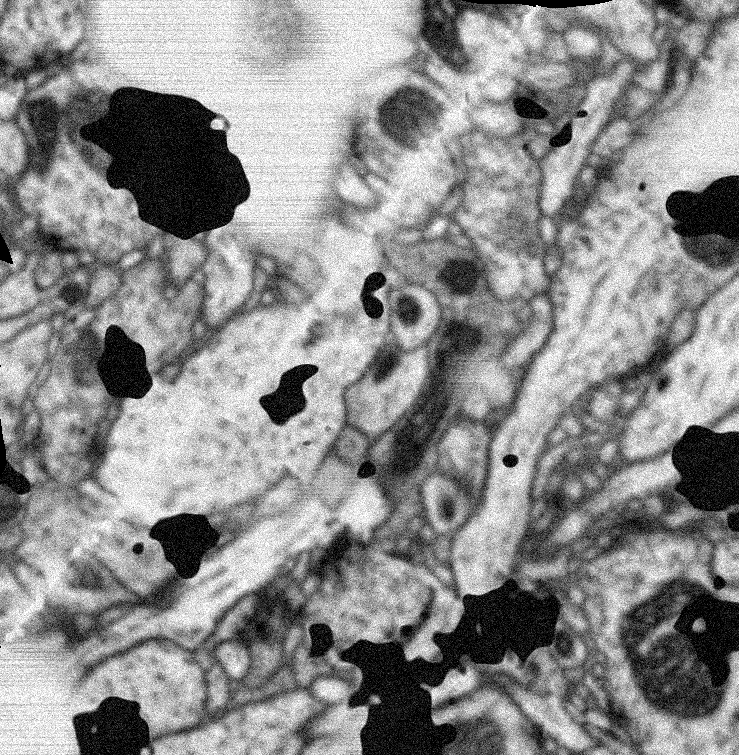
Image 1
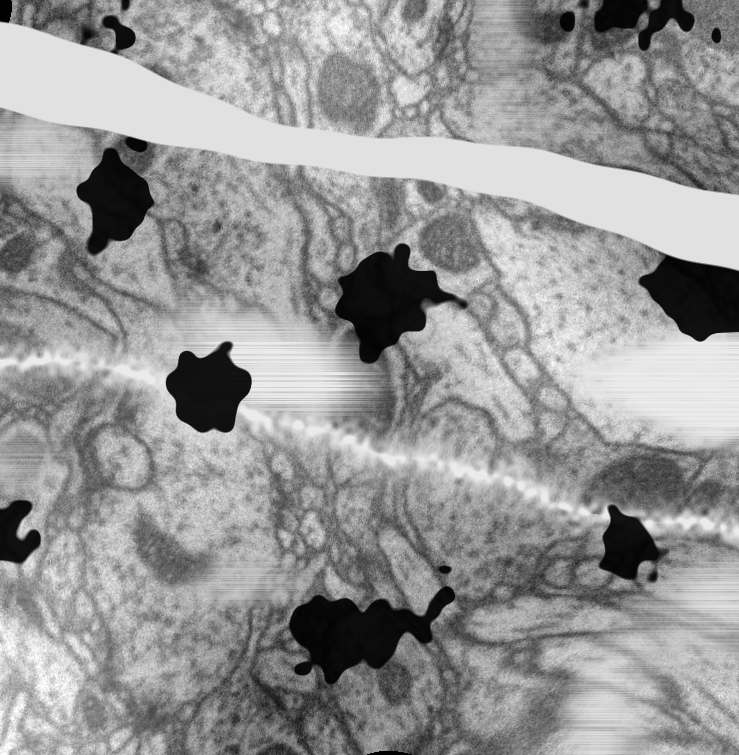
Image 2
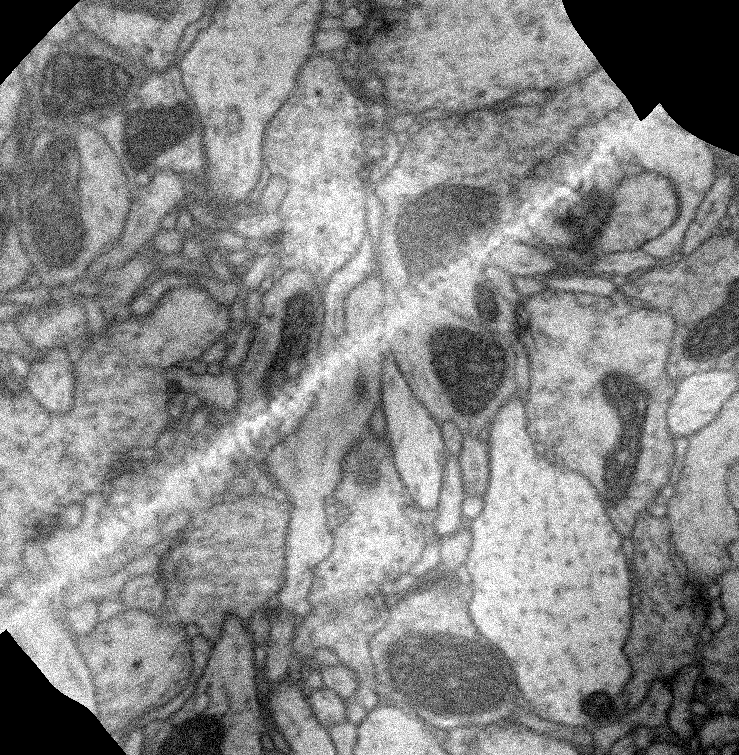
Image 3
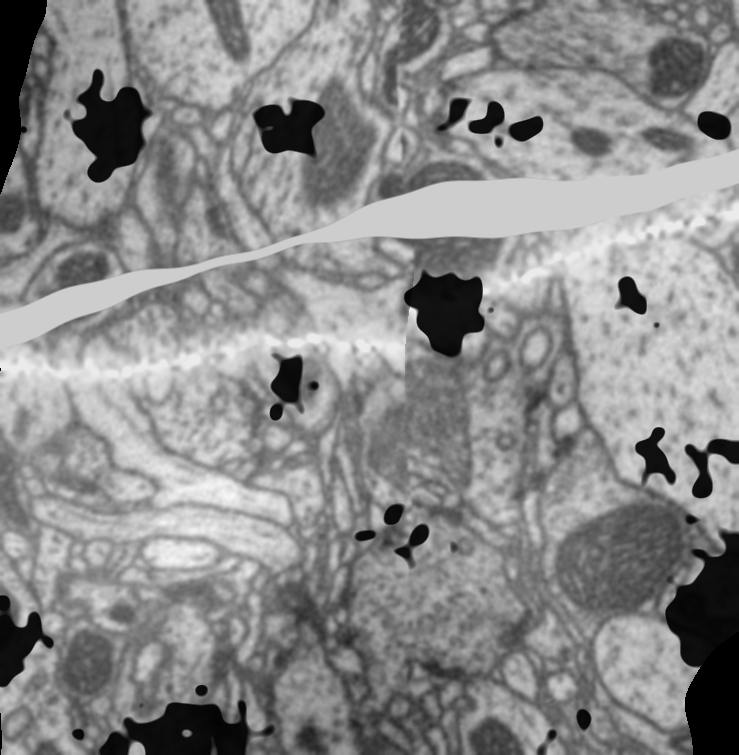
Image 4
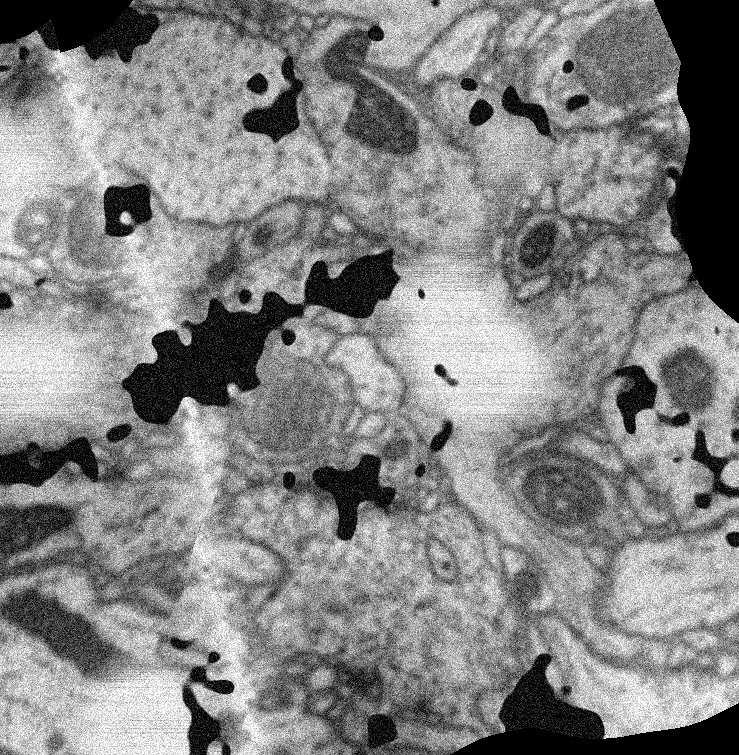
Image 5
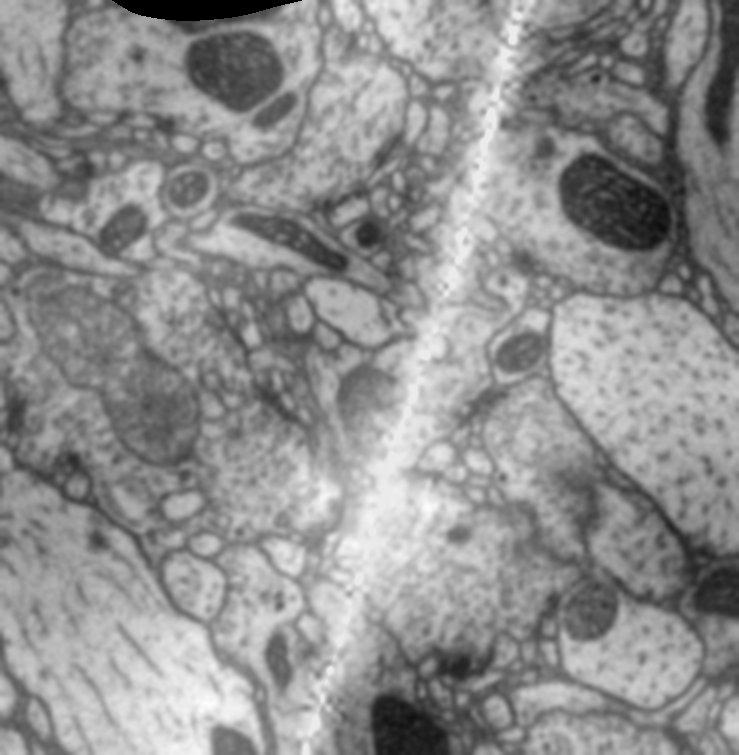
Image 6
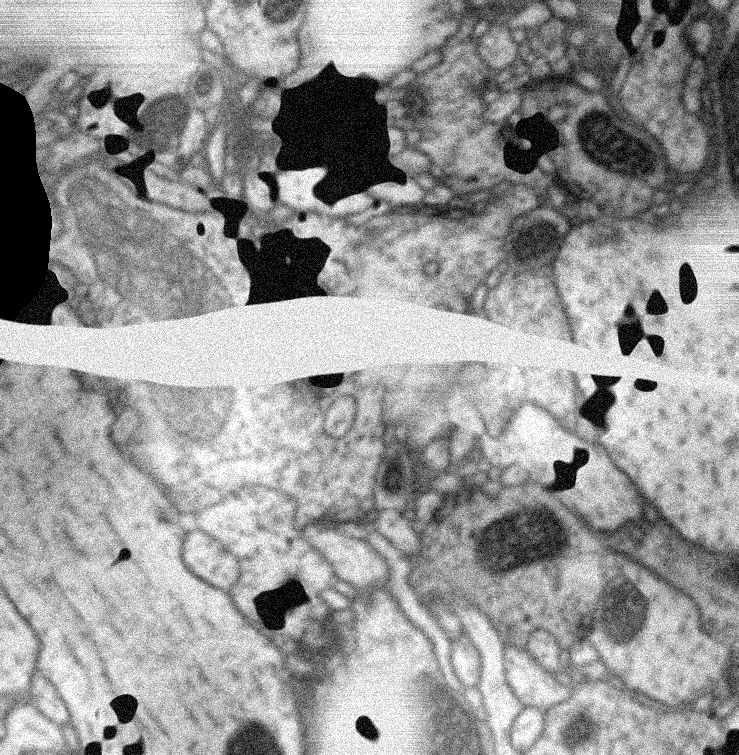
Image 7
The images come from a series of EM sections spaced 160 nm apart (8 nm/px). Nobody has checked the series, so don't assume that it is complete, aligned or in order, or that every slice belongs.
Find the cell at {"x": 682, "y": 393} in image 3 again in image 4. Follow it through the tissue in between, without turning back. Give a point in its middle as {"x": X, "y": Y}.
{"x": 724, "y": 84}

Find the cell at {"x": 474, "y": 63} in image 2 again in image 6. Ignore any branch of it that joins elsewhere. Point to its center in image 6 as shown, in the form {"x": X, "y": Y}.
{"x": 595, "y": 96}

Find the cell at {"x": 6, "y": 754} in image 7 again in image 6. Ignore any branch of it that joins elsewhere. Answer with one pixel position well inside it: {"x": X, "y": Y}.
{"x": 6, "y": 745}

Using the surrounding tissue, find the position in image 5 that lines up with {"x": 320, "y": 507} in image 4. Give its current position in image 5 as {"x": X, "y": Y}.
{"x": 245, "y": 516}

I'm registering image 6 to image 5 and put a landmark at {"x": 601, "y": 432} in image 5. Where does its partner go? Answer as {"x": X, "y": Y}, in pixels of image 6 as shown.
{"x": 221, "y": 151}

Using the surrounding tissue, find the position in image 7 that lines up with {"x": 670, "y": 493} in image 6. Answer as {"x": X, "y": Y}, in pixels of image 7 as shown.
{"x": 654, "y": 474}

